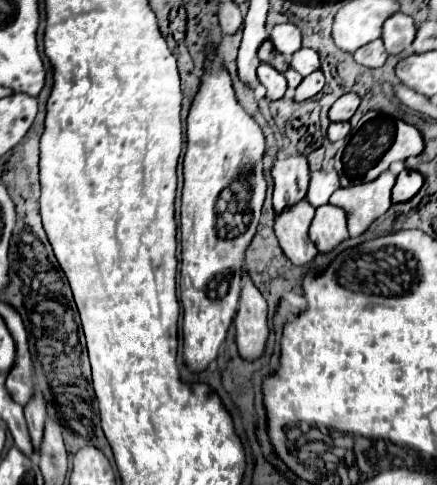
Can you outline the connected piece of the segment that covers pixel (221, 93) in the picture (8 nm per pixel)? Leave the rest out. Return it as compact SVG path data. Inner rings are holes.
M205 45L205 65L203 75L199 79L197 95L193 97L189 115L187 115L187 153L183 161L183 199L181 199L181 303L185 309L183 315L183 357L191 371L203 371L215 361L219 345L225 341L227 329L237 313L239 295L241 295L241 269L245 251L255 237L257 223L261 217L261 207L265 201L267 181L263 175L263 155L265 155L265 135L261 127L249 117L235 99L235 91L231 87L231 77L227 75L225 65L213 53L213 45ZM237 181L237 217L225 219L217 213L215 205L223 189L231 187Z

